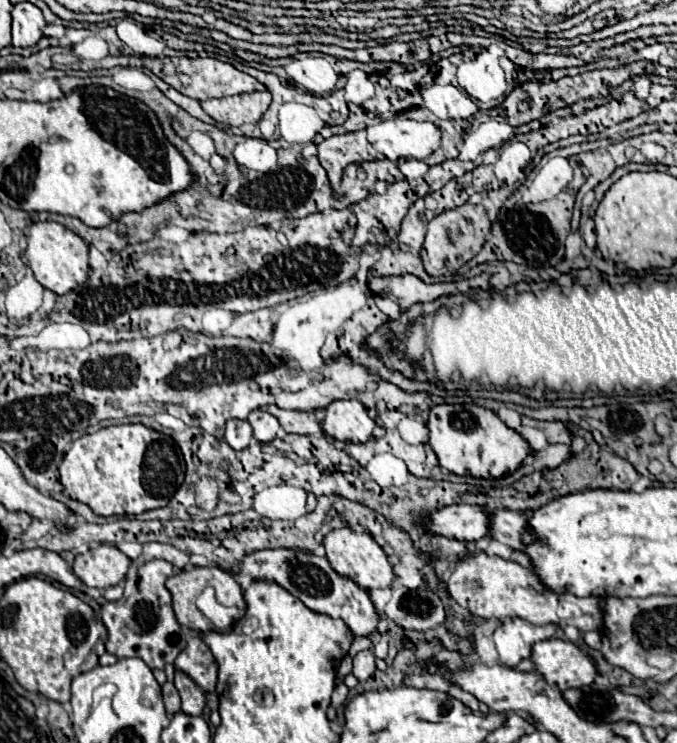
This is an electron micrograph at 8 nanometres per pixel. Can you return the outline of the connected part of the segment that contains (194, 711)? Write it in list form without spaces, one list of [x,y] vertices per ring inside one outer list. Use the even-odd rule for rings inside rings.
[[[176,672],[174,684],[182,696],[182,712],[190,716],[200,716],[206,704],[206,694],[184,672]]]

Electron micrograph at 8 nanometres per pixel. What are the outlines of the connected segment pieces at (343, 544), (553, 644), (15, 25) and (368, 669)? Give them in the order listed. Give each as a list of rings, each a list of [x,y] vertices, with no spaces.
[[[350,528],[332,530],[324,538],[324,546],[326,546],[326,558],[332,564],[332,568],[344,578],[350,578],[352,582],[356,582],[358,586],[370,590],[370,588],[388,588],[394,584],[396,574],[388,562],[388,556],[368,532],[358,534],[358,532],[352,532]]]
[[[548,638],[536,642],[530,660],[544,682],[558,686],[562,692],[568,688],[590,686],[598,674],[592,660],[568,640]]]
[[[20,2],[12,10],[12,46],[28,48],[42,38],[46,22],[42,10],[30,2]]]
[[[362,650],[362,652],[358,652],[358,654],[354,656],[354,670],[352,670],[352,674],[354,674],[360,682],[368,680],[368,678],[374,674],[374,670],[376,670],[374,660],[376,660],[376,656],[374,656],[372,650]]]

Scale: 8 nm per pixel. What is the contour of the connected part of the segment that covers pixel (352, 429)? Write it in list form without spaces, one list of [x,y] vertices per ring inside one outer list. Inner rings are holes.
[[[336,400],[326,408],[324,432],[334,440],[364,444],[372,438],[376,422],[368,416],[366,406],[356,400]]]

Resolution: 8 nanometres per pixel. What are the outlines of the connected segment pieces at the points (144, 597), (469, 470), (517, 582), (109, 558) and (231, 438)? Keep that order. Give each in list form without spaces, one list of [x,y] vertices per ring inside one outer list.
[[[152,560],[140,566],[132,576],[126,578],[124,596],[116,602],[102,606],[102,620],[108,630],[106,650],[118,658],[138,656],[150,668],[164,668],[172,664],[176,656],[186,648],[186,638],[172,610],[172,598],[164,582],[172,576],[172,564],[166,560]]]
[[[440,404],[430,410],[428,418],[430,446],[440,466],[474,478],[500,478],[512,474],[532,452],[530,444],[512,428],[508,428],[492,410],[476,404]]]
[[[486,552],[466,554],[454,564],[452,574],[446,582],[450,596],[472,615],[482,619],[522,618],[536,626],[556,624],[556,626],[576,626],[582,632],[598,630],[602,626],[602,610],[600,598],[576,598],[572,594],[556,594],[548,592],[534,572],[528,568],[504,560],[500,556],[488,556]]]
[[[110,544],[90,548],[86,554],[76,554],[72,570],[90,588],[108,588],[124,580],[130,558]]]
[[[228,420],[226,424],[226,442],[234,450],[248,448],[252,440],[252,426],[246,420]]]

